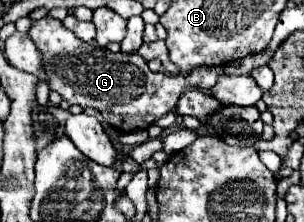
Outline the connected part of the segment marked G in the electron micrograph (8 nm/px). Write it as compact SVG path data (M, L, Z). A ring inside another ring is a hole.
M44 17L34 21L28 35L44 55L44 71L50 79L50 89L58 91L66 101L70 101L70 93L74 91L74 101L78 105L96 107L116 131L146 129L176 107L178 95L186 87L200 87L208 93L222 75L250 75L254 67L266 65L274 55L274 47L268 47L260 55L248 55L226 67L200 67L187 75L168 75L162 71L152 73L146 59L138 53L112 53L106 47L84 43L56 19Z

